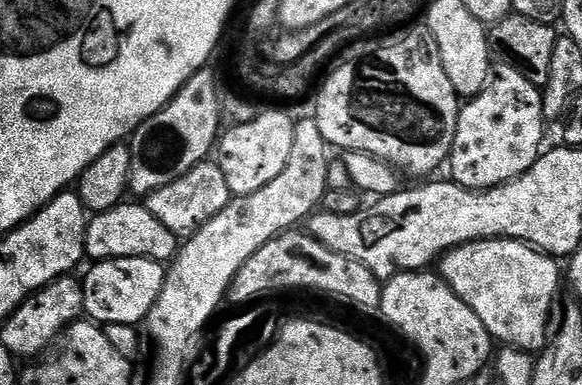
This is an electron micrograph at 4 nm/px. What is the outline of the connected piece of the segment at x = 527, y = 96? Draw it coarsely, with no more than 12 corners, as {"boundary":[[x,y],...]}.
{"boundary":[[500,64],[460,108],[450,180],[492,189],[543,145],[543,90]]}

